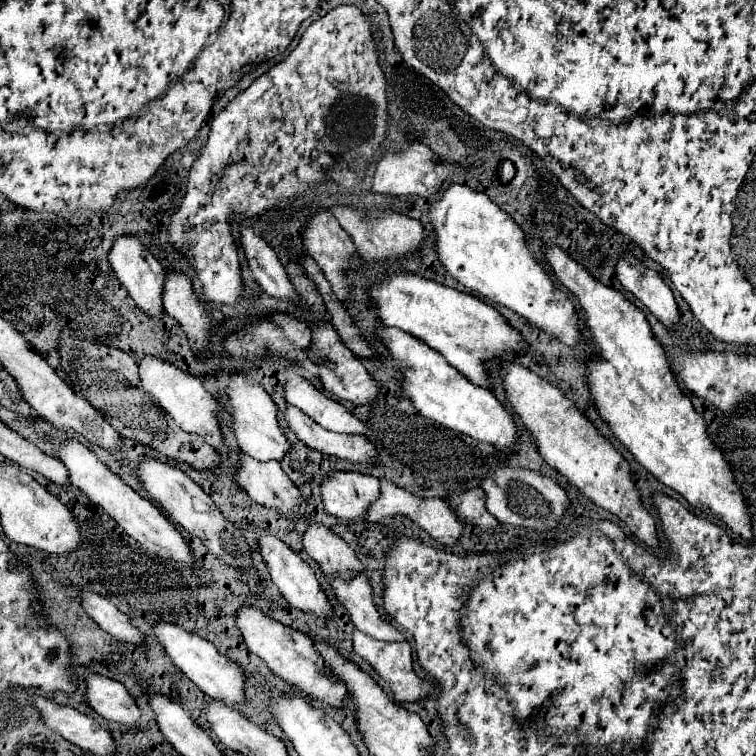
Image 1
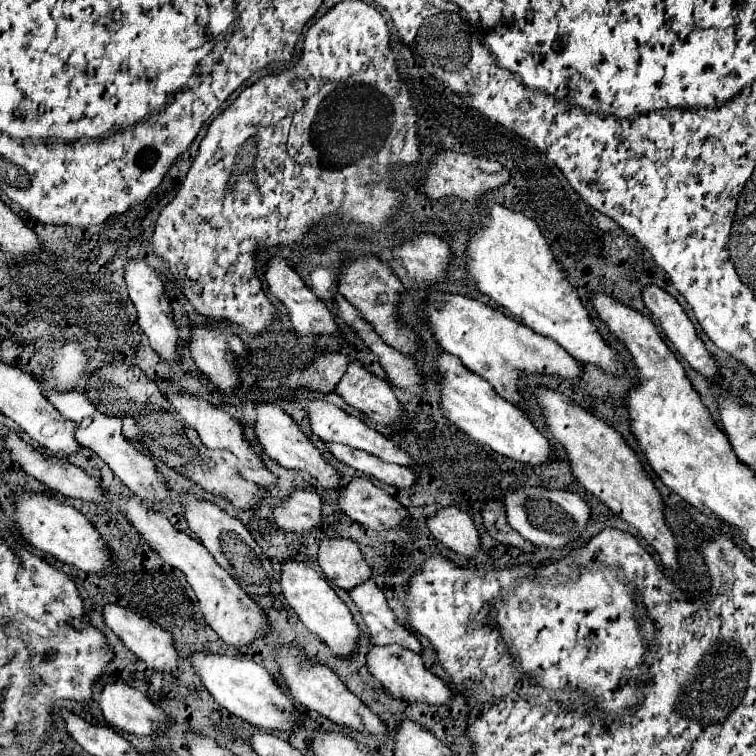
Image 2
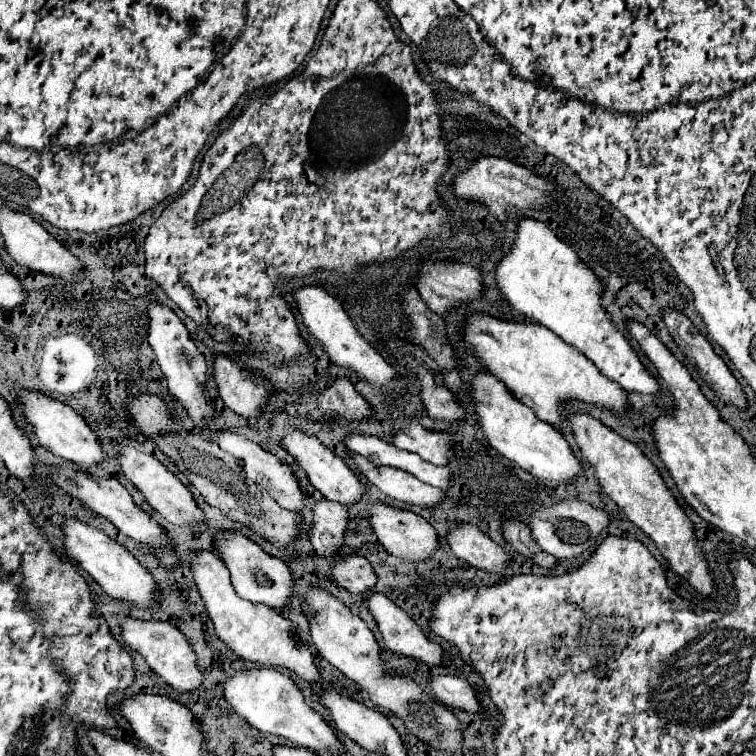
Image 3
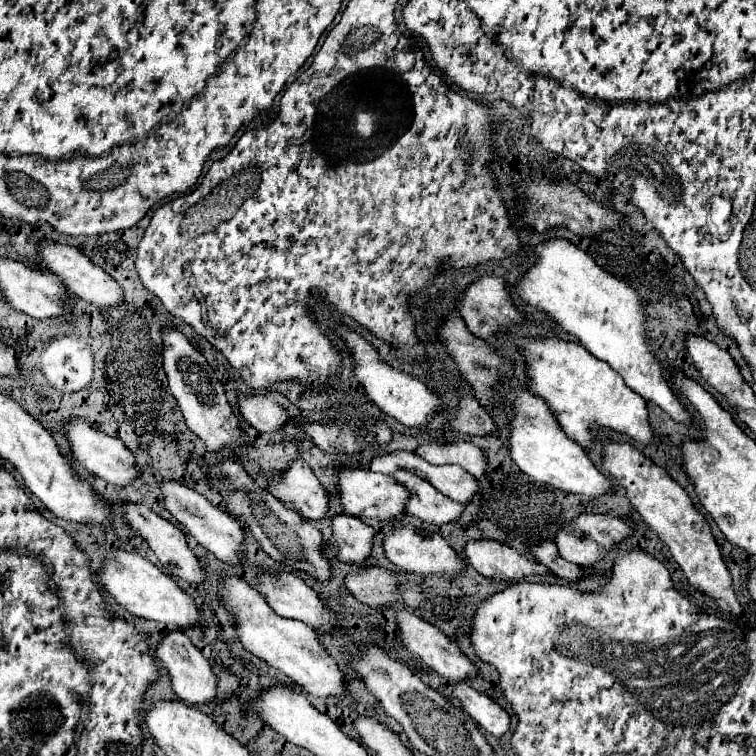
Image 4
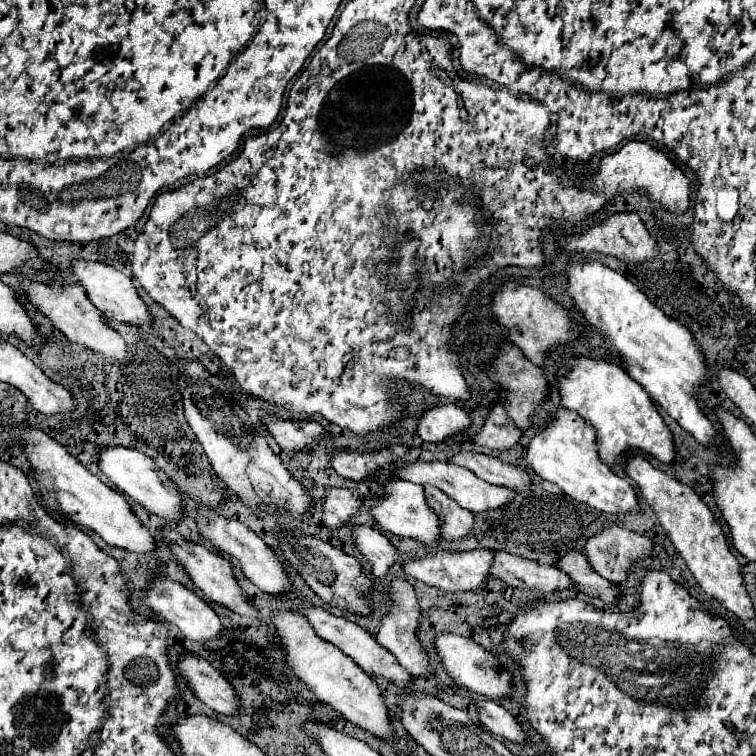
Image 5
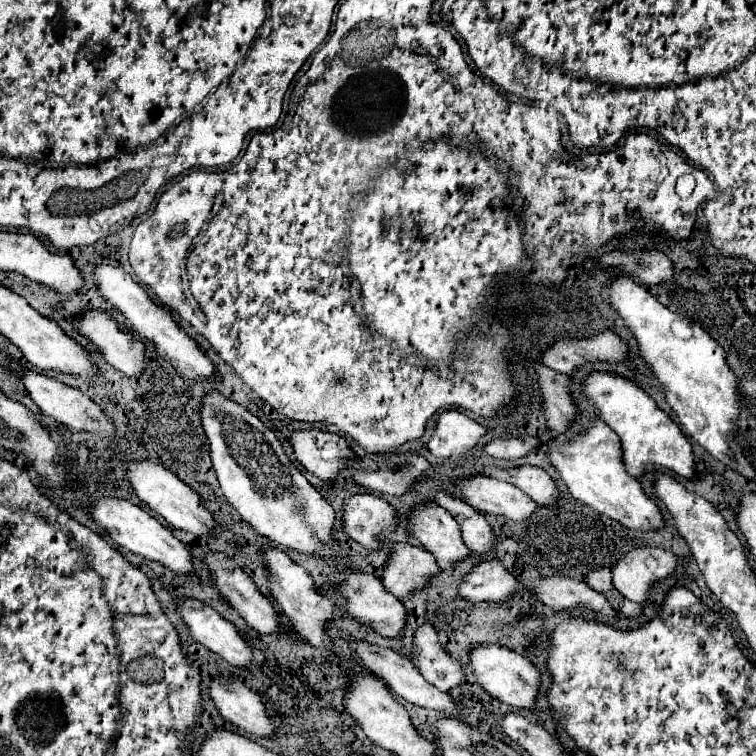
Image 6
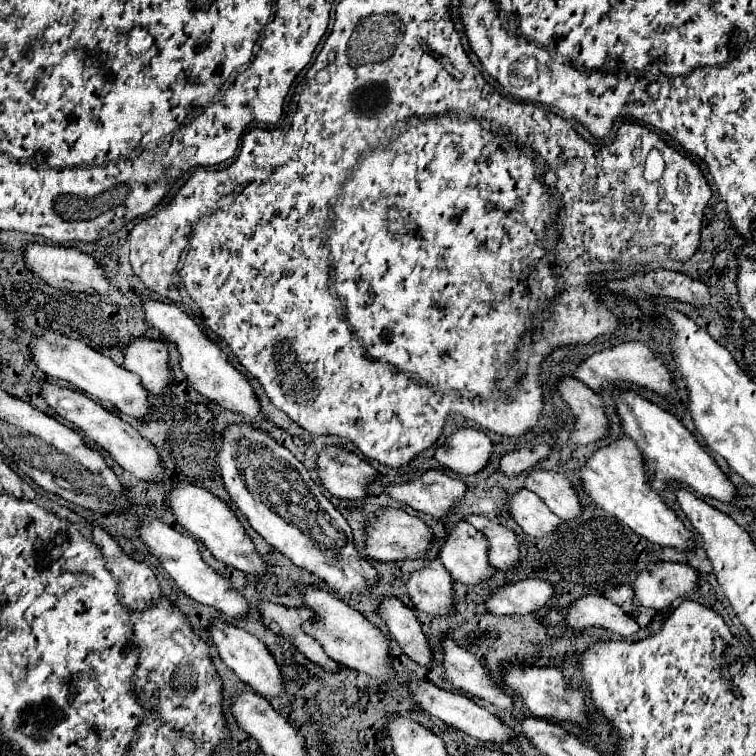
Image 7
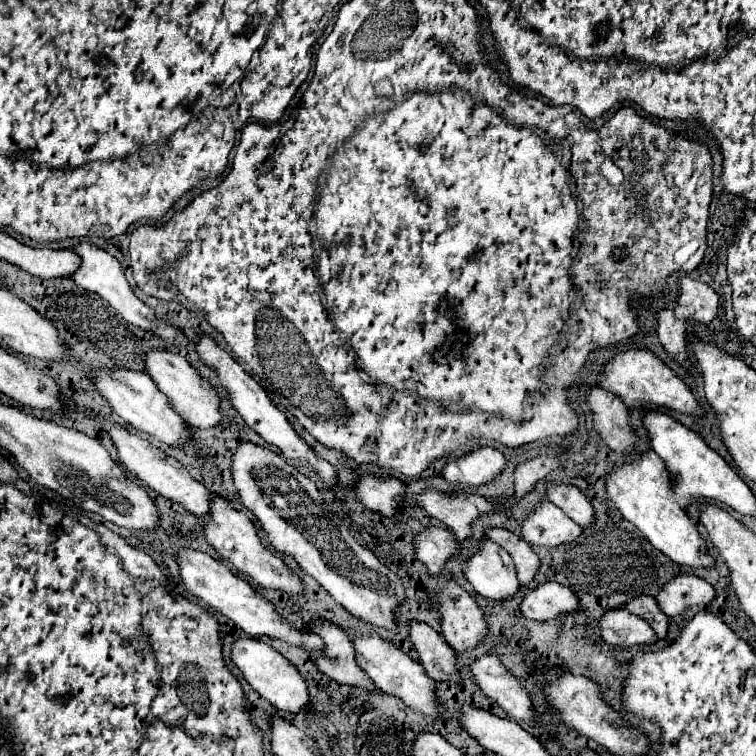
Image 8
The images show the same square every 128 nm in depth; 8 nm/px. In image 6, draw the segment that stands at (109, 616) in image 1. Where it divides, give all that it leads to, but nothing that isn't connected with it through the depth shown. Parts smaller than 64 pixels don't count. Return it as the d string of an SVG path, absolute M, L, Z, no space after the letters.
M212 678L210 696L226 722L232 722L238 730L260 738L274 738L276 730L270 726L270 716L262 698L244 686L242 680Z

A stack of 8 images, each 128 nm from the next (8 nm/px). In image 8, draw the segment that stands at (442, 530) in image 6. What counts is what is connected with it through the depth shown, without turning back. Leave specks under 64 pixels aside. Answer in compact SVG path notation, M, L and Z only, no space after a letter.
M484 540L480 544L478 554L474 554L470 560L464 562L464 574L466 574L468 582L474 586L474 592L478 592L480 596L484 596L488 600L510 600L520 590L514 560L510 558L510 554L504 548L500 548L492 540Z

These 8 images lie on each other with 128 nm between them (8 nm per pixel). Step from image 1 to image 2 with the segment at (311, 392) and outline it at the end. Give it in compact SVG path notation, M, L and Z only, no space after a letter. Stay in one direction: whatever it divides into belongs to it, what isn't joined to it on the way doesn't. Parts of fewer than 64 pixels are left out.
M308 400L308 414L310 414L310 424L312 424L312 432L316 436L320 436L324 442L338 442L338 444L346 444L364 452L370 452L386 462L394 462L400 466L406 466L410 470L414 470L414 460L410 460L410 456L406 452L402 452L392 440L388 440L386 436L382 436L378 430L370 428L366 422L362 422L356 416L350 416L346 412L342 412L340 408L336 408L334 404L328 404L324 400Z

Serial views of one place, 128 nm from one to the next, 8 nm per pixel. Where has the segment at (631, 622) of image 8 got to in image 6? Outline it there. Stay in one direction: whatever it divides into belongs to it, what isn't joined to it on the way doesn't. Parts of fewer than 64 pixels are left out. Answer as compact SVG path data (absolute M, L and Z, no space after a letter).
M544 578L534 582L534 596L550 606L554 612L570 610L574 606L584 606L592 612L606 614L606 616L618 616L614 608L610 608L610 602L594 592L586 582L576 582L572 578Z

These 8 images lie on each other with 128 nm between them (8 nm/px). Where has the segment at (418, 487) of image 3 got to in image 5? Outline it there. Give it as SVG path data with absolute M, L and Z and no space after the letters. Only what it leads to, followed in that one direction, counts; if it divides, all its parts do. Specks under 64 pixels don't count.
M424 486L424 490L426 490L428 506L442 520L442 536L446 540L462 540L462 538L466 538L470 534L472 526L474 526L474 514L470 510L462 508L460 504L456 504L456 500L446 496L440 488Z

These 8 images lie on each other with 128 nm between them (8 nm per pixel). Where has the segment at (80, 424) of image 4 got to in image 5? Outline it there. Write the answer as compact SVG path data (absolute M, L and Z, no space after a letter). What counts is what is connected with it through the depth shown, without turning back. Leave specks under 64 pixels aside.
M124 446L106 448L100 452L100 470L118 486L120 492L134 498L148 512L164 518L168 524L178 524L184 518L182 496L178 492L178 486L154 464L154 460L150 460L150 456Z

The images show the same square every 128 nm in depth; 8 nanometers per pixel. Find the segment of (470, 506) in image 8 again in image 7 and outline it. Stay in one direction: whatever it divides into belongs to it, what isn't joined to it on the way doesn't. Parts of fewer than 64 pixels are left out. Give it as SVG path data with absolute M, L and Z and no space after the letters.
M428 470L412 482L386 488L386 492L394 500L408 504L422 514L430 514L436 520L444 520L450 510L464 498L466 484L462 480L446 476L440 470Z

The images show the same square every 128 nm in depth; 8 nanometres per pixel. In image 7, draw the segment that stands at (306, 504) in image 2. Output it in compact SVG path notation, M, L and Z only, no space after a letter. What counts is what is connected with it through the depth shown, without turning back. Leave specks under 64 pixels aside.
M440 558L432 560L430 566L414 572L406 584L406 590L418 610L436 618L454 614L454 578L446 572Z

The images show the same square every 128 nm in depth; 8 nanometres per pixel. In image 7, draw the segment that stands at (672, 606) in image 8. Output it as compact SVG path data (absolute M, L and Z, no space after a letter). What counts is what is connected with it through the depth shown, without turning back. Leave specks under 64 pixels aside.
M662 562L652 564L650 570L640 572L634 588L634 604L664 610L674 600L686 598L694 590L698 590L700 578L698 572L688 564Z

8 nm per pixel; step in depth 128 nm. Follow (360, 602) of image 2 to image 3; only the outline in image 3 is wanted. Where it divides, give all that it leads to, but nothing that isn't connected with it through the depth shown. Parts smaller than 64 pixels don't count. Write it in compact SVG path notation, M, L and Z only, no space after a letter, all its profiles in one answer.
M378 592L370 596L368 604L370 604L370 612L378 622L378 628L384 636L384 644L388 650L402 656L410 656L428 666L442 664L442 656L444 656L442 646L430 640L412 616L408 616L392 600L388 600L384 594Z

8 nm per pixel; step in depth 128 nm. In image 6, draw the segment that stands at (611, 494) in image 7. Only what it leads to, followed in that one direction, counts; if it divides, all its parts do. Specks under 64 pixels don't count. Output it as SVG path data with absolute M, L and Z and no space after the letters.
M602 420L590 422L588 432L578 434L568 444L552 448L550 460L576 500L582 500L600 514L618 520L620 524L632 530L644 532L664 528L660 508L644 494L640 480L630 476L622 464L622 444L618 434L612 428L608 428Z

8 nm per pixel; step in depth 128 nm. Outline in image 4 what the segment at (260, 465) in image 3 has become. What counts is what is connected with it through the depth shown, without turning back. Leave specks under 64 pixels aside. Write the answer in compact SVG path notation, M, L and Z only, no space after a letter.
M298 458L276 482L270 482L268 490L282 500L288 508L304 514L310 520L328 518L330 492L318 482L318 478L310 478L310 466Z

